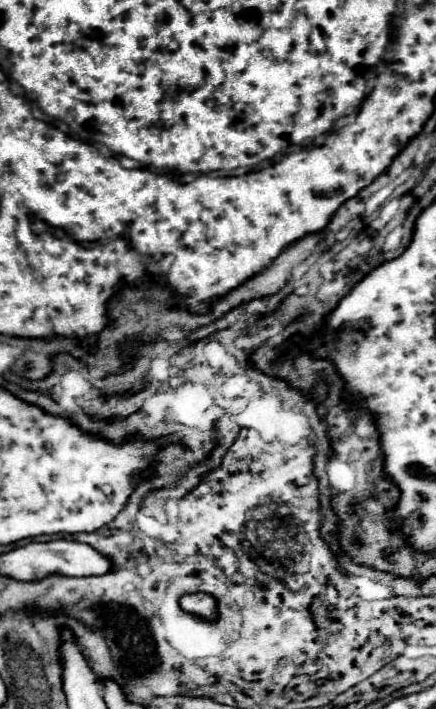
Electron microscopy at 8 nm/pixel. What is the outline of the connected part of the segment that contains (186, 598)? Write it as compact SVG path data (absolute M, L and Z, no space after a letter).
M190 593L190 595L182 595L180 597L180 607L186 613L198 615L206 621L216 621L218 617L218 609L216 609L216 599L208 593Z

